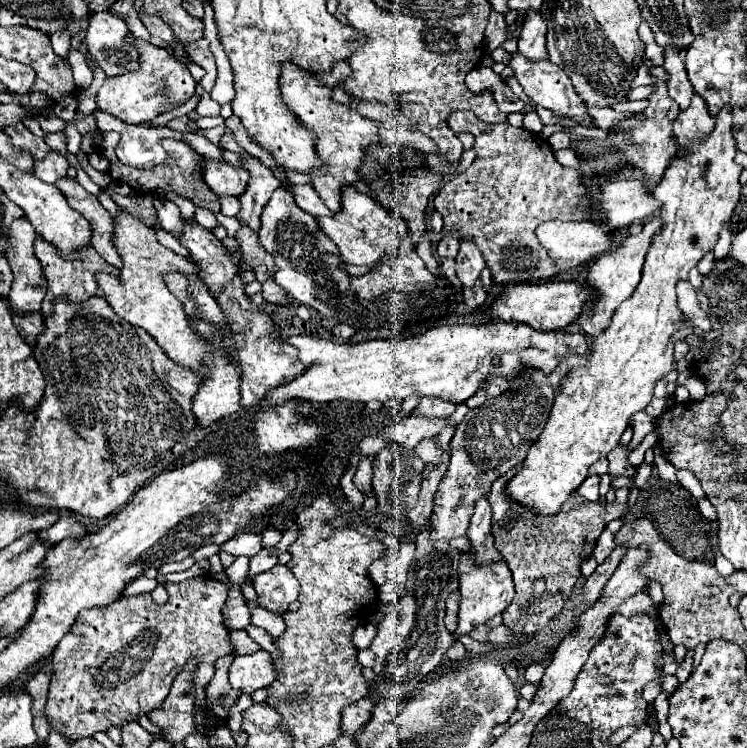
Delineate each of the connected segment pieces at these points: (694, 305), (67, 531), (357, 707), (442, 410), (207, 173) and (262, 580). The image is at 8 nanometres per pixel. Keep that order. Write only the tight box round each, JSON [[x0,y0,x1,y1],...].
[[677,282,711,332],[39,516,85,544],[343,698,373,732],[415,396,455,418],[203,158,247,198],[253,564,299,616]]

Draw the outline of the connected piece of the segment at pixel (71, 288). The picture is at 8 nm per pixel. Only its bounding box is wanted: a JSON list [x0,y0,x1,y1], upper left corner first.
[35,236,119,316]

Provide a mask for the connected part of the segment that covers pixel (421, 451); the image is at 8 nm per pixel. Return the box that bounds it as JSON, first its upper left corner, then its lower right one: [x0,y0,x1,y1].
[414,438,443,464]

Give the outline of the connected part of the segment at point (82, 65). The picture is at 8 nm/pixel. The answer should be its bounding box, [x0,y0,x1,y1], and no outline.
[68,50,93,90]

